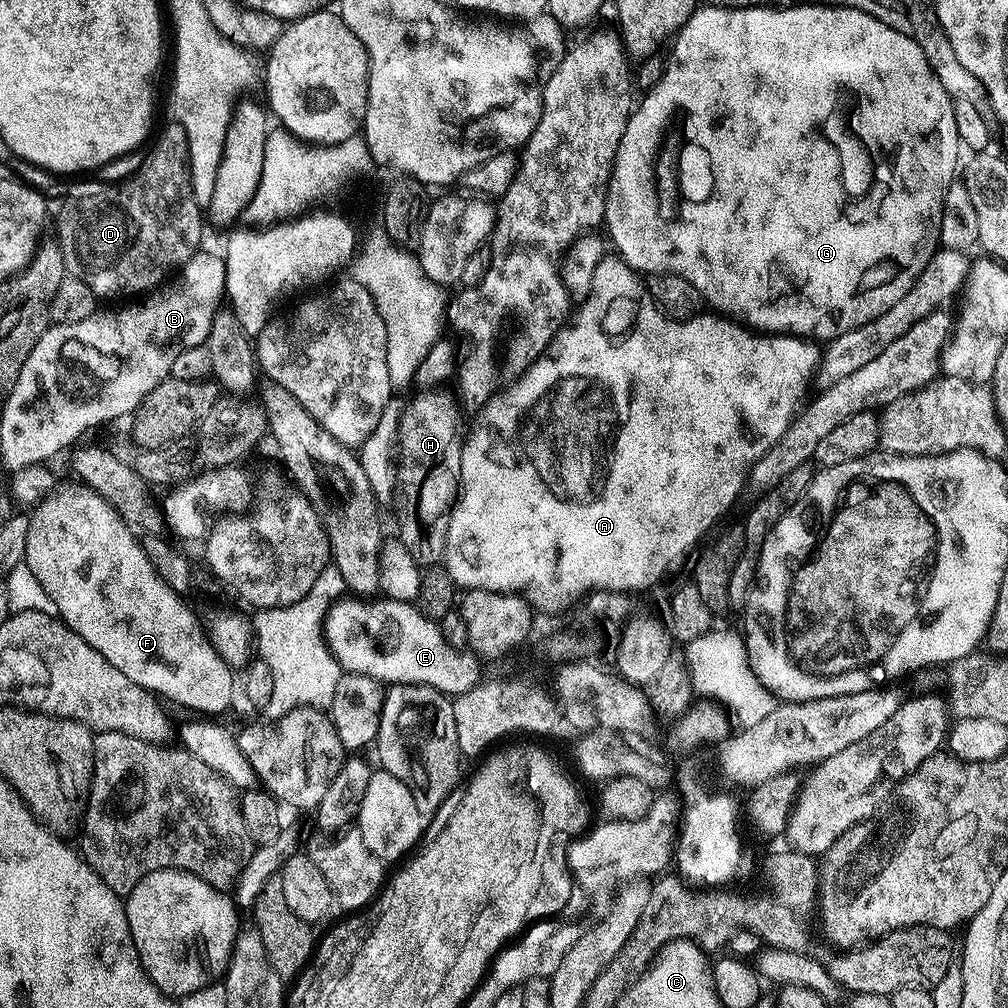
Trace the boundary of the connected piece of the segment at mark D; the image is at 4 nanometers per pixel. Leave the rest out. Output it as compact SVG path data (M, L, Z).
M166 124L157 134L156 141L155 136L151 141L152 149L145 154L144 161L125 180L117 184L80 184L65 198L60 208L58 239L67 275L82 278L97 298L151 293L159 289L174 270L183 268L194 253L201 251L200 239L204 236L206 220L202 215L201 201L192 189L188 139L180 124Z

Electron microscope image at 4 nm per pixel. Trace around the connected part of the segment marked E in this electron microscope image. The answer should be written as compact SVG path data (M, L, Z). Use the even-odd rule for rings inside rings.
M343 599L332 610L326 626L326 638L332 655L344 672L366 674L388 686L424 684L452 698L465 695L477 687L481 664L479 657L470 650L454 648L440 630L441 625L428 619L419 607L407 603L397 605L398 610L390 613L388 620L380 626L380 632L384 635L383 644L378 633L368 632L368 620L355 604L357 601L352 600Z

